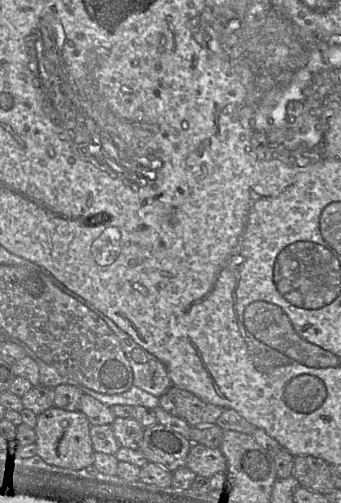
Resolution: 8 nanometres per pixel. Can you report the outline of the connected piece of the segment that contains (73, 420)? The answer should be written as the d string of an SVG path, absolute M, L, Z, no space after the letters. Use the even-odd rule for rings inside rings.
M52 406L37 416L34 428L38 453L45 462L59 467L82 469L94 463L94 453L90 437L91 424L80 410L66 411Z

